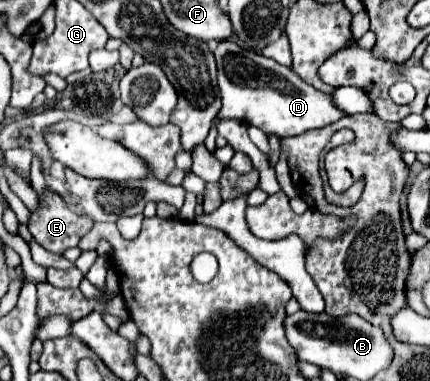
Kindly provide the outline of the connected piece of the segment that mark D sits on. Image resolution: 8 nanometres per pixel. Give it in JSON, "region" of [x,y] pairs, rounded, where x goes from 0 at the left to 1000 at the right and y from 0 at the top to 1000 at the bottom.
{"region":[[[512,108],[498,150],[516,249],[512,312],[553,312],[577,328],[595,328],[619,354],[660,365],[735,339],[735,318],[786,318],[805,307],[805,297],[777,276],[767,249],[730,234],[712,213],[698,213],[674,176],[660,176],[637,155],[609,150],[591,134],[563,134],[563,123],[540,108]]]}

